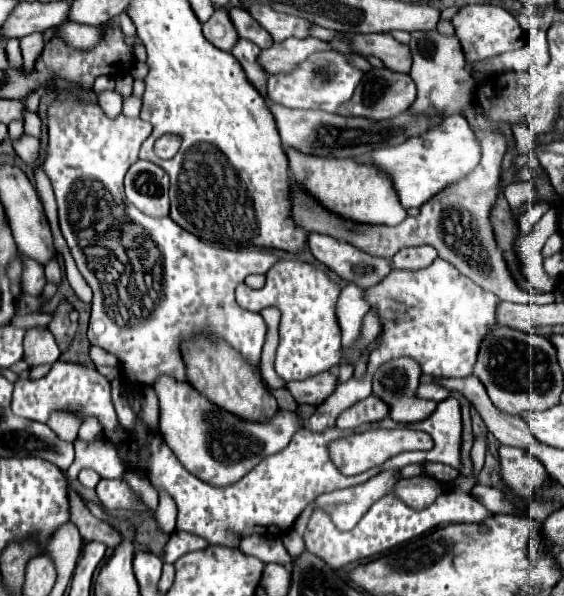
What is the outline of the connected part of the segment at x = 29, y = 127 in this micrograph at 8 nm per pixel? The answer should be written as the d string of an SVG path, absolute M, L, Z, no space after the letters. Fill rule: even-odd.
M24 111L24 133L26 135L32 135L36 139L40 139L40 129L42 129L42 121L36 113L30 113L30 111Z

